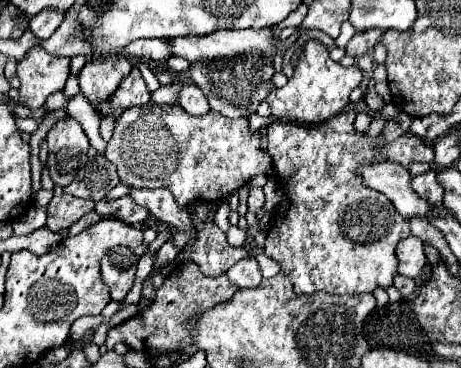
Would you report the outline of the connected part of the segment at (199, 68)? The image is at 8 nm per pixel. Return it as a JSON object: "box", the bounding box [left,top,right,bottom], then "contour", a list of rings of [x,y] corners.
{"box":[189,51,275,119],"contour":[[[251,51],[239,53],[235,57],[227,57],[227,59],[193,61],[191,69],[189,69],[191,81],[203,91],[211,109],[225,117],[231,117],[231,119],[249,117],[257,111],[259,103],[263,103],[273,89],[273,85],[271,85],[273,73],[275,73],[273,63],[267,61],[263,55],[251,53]]]}

